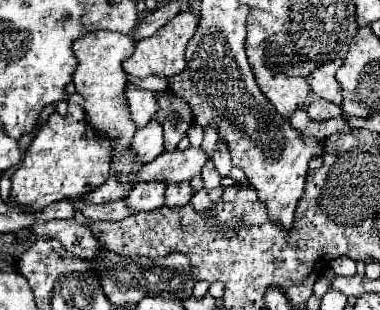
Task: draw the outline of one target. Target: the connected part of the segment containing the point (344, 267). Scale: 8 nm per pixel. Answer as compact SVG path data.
M340 256L332 262L332 270L338 274L338 276L354 276L356 274L356 262L346 258L346 256Z

